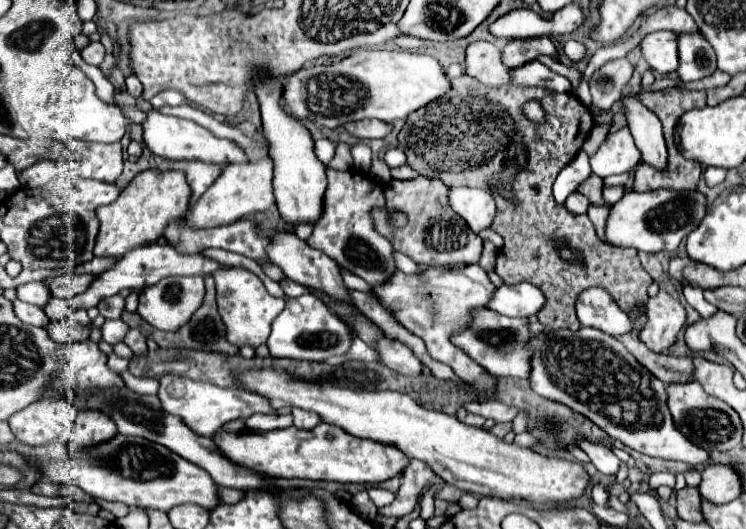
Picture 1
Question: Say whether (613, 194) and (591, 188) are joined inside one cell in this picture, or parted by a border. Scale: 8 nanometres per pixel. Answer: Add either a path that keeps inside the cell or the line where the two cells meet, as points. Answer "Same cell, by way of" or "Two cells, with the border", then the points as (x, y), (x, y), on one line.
Two cells, with the border (604, 187), (602, 190), (602, 198), (604, 199), (606, 206)

